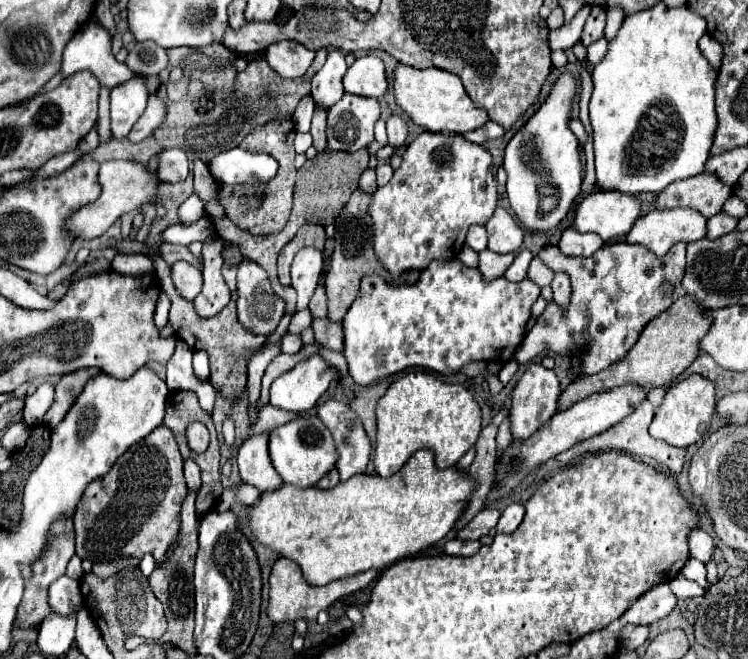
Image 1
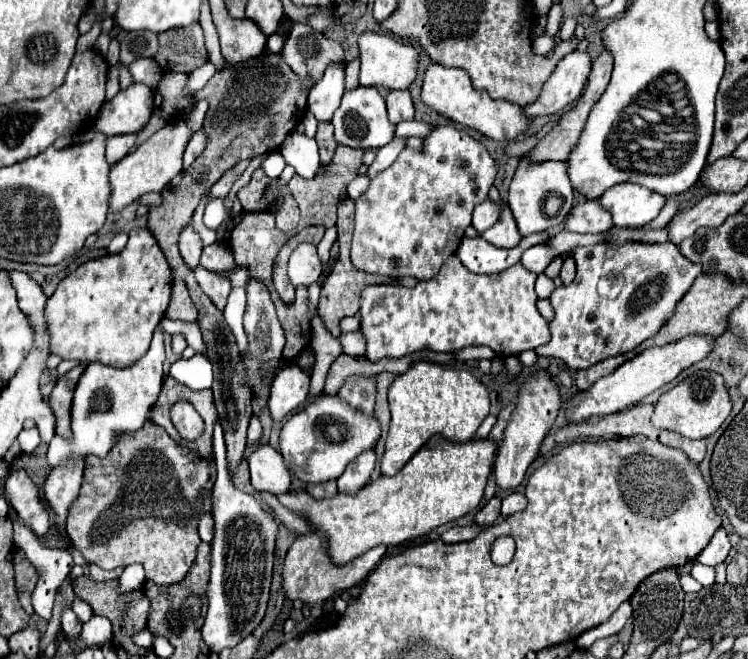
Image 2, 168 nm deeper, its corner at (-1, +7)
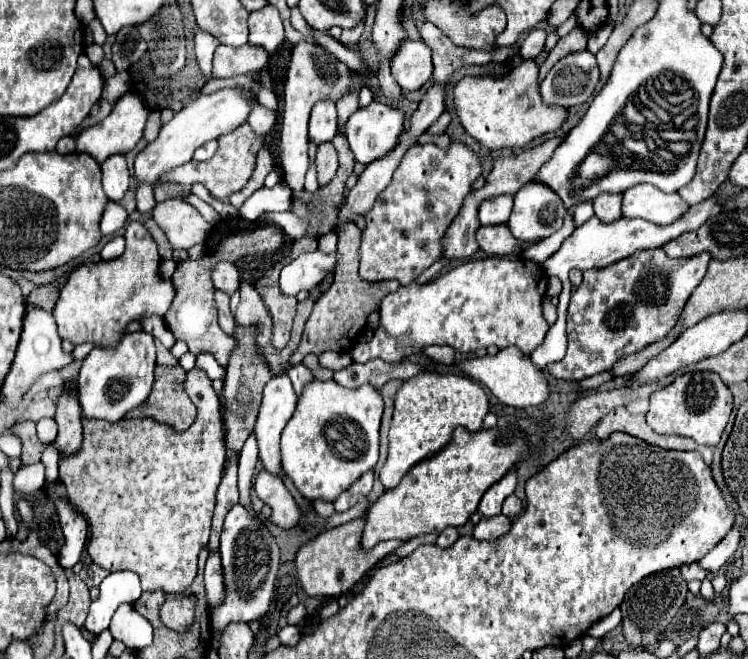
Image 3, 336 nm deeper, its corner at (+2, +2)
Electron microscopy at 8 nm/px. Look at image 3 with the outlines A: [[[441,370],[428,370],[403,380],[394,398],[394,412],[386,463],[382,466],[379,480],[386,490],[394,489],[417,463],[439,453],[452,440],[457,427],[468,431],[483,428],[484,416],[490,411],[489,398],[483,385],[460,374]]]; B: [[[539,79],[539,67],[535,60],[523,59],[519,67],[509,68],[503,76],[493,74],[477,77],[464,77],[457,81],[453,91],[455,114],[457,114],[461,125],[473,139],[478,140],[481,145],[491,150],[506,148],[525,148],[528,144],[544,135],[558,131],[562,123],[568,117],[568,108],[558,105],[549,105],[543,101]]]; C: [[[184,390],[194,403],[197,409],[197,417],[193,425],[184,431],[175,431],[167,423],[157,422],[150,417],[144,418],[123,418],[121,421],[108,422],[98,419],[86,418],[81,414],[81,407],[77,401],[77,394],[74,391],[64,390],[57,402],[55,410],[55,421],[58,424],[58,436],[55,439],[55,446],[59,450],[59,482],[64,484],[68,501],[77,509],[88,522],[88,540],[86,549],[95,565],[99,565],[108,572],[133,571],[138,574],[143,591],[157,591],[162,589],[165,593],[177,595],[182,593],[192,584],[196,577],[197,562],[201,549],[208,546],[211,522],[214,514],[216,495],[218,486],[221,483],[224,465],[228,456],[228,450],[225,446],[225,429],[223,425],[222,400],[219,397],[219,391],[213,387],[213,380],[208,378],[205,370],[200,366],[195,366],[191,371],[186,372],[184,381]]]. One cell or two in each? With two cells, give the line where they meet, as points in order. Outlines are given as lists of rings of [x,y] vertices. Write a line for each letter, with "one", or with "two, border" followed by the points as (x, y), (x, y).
A: one
B: one
C: two, border (81, 414), (79, 417), (82, 438), (77, 451), (68, 455), (60, 454)

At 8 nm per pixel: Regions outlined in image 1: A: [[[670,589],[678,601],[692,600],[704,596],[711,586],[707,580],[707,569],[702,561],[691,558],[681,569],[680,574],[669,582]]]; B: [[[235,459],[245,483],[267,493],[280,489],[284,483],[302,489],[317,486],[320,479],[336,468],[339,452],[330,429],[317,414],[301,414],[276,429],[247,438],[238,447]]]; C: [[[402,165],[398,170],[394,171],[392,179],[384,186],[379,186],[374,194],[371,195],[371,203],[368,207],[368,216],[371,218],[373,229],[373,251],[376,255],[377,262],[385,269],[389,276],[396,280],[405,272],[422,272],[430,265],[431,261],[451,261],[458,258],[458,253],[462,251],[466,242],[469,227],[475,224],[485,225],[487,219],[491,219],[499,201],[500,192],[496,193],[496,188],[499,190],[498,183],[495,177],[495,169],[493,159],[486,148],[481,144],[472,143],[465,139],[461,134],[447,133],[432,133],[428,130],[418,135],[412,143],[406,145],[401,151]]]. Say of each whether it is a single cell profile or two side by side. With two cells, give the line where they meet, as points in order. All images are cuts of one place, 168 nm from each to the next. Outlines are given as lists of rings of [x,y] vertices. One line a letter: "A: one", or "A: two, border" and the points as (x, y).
A: two, border (681, 571), (687, 578), (696, 582), (704, 590)
B: two, border (271, 431), (268, 435), (269, 458), (273, 468), (284, 482)
C: one

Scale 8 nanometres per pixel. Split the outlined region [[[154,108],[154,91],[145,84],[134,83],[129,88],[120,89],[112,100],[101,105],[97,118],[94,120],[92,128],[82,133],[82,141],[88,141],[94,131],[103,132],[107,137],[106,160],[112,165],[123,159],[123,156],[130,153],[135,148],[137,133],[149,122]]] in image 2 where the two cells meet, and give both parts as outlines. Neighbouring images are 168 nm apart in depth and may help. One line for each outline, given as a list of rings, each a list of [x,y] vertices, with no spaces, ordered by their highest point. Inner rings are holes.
[[[134,83],[120,89],[112,100],[101,105],[92,128],[82,133],[88,141],[94,131],[104,136],[138,133],[149,122],[154,108],[154,91],[145,84]]]
[[[137,133],[113,135],[107,137],[106,160],[112,165],[123,159],[123,156],[130,153],[135,148]]]

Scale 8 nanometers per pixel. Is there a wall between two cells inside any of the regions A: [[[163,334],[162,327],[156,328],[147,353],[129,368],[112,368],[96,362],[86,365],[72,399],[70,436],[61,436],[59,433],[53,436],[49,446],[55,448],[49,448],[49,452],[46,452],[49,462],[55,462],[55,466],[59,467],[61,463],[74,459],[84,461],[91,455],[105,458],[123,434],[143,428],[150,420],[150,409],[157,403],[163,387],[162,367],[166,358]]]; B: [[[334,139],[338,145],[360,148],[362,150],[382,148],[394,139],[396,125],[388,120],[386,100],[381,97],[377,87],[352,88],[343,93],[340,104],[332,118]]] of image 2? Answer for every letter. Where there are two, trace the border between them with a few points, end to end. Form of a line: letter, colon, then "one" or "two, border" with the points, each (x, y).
A: one
B: one

